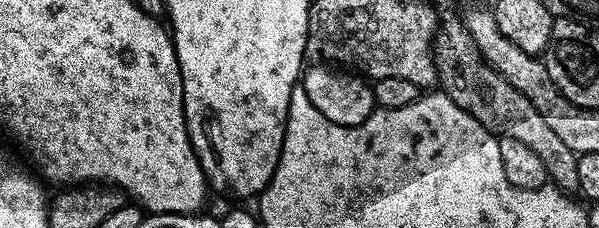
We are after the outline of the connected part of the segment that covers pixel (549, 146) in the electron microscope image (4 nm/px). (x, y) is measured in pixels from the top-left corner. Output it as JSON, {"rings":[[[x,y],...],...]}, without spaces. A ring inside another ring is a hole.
{"rings":[[[460,18],[449,19],[446,23],[444,20],[443,34],[435,43],[435,58],[440,86],[444,94],[459,105],[459,109],[475,117],[475,121],[479,121],[479,125],[486,127],[493,135],[527,145],[527,149],[531,149],[539,156],[539,161],[543,161],[543,169],[547,169],[552,186],[566,193],[579,192],[577,152],[567,149],[562,139],[547,126],[547,121],[543,121],[539,109],[535,109],[535,105],[531,105],[531,101],[527,101],[527,97],[523,97],[523,93],[519,93],[511,81],[503,78],[482,59]]]}

